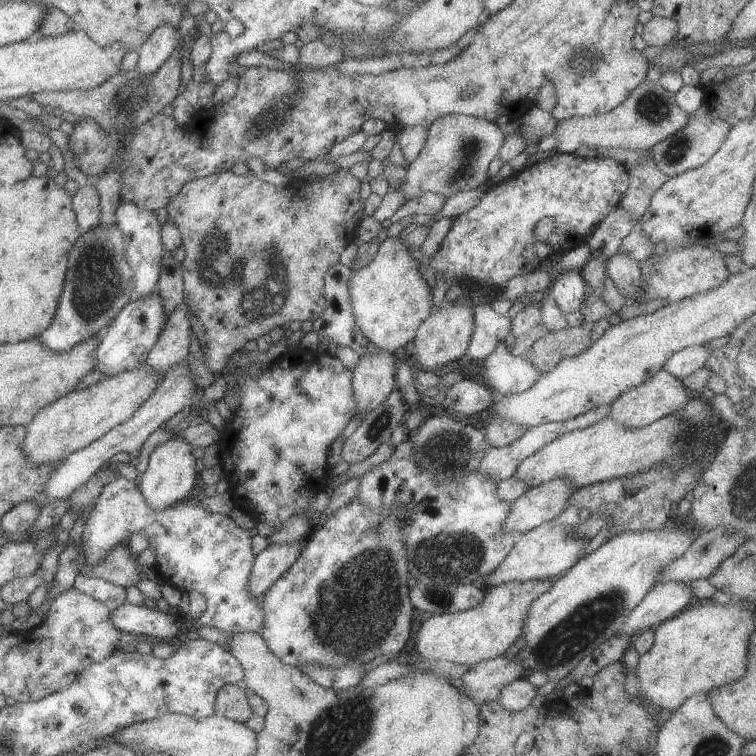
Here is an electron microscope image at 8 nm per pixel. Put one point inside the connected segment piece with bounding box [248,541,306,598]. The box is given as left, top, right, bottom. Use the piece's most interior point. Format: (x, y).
(271, 564)

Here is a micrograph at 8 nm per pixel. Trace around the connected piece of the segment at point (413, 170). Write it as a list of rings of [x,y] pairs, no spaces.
[[[452,114],[432,122],[420,155],[405,168],[406,176],[398,191],[405,202],[427,192],[450,198],[458,192],[474,190],[489,181],[490,163],[499,157],[504,134],[498,124],[471,115]]]

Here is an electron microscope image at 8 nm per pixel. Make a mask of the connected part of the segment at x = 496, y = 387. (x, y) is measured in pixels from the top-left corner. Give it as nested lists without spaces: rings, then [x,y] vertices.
[[[504,341],[478,365],[478,374],[494,393],[502,395],[525,392],[540,378],[540,372],[523,356],[514,356]]]

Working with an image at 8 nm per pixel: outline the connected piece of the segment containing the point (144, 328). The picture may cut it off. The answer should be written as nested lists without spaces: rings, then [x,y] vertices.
[[[158,293],[150,294],[142,300],[133,300],[122,308],[121,312],[100,336],[100,344],[96,348],[96,366],[94,370],[107,377],[116,376],[120,372],[136,370],[145,363],[148,354],[158,341],[164,324],[168,321],[162,298]]]

